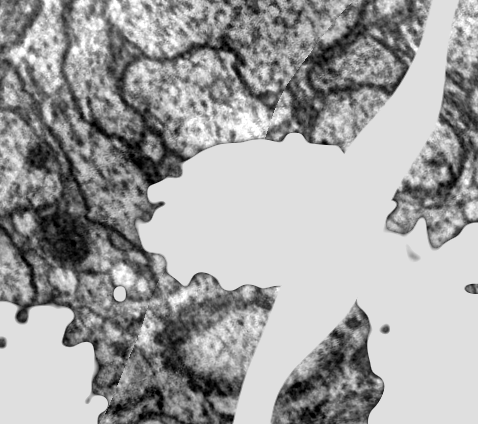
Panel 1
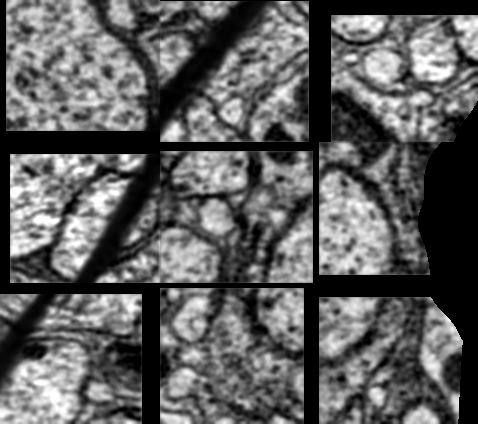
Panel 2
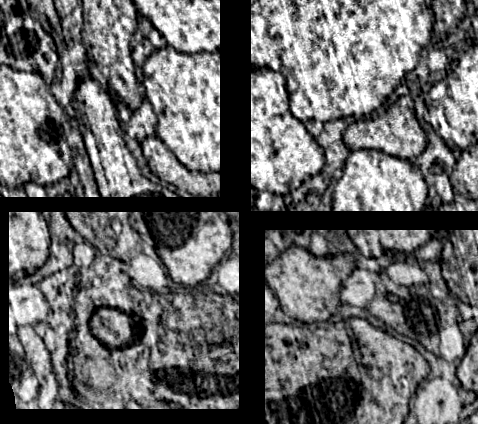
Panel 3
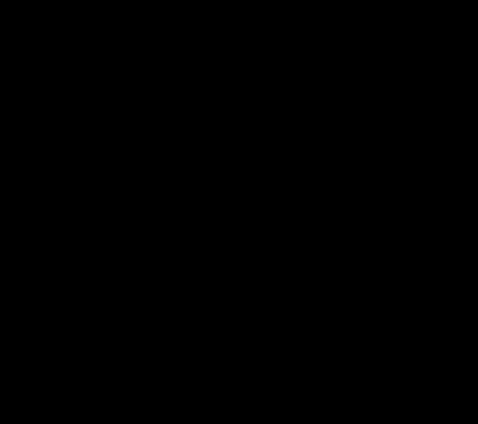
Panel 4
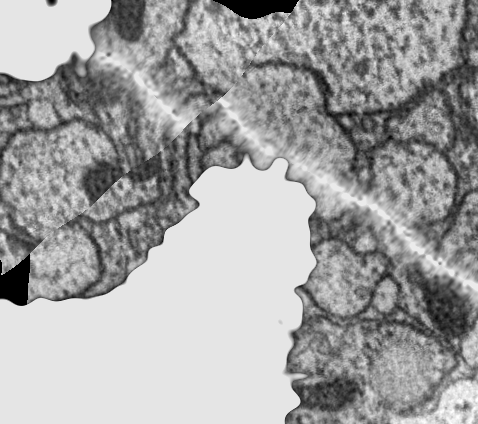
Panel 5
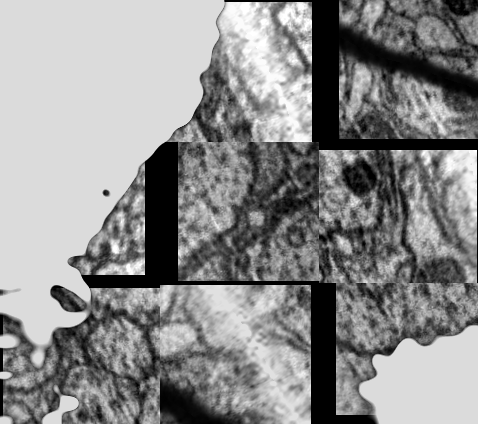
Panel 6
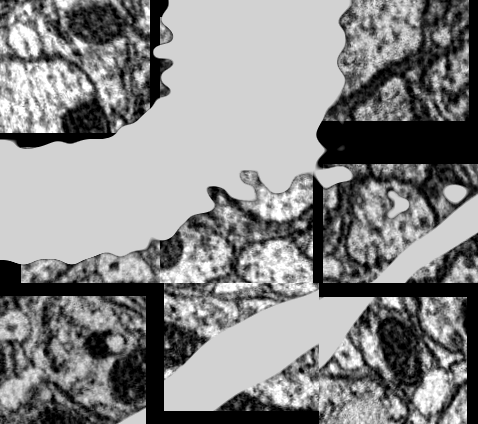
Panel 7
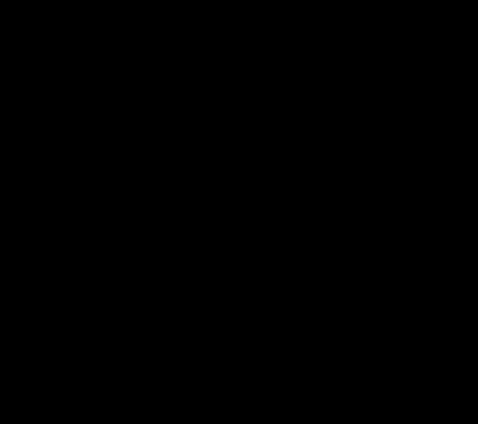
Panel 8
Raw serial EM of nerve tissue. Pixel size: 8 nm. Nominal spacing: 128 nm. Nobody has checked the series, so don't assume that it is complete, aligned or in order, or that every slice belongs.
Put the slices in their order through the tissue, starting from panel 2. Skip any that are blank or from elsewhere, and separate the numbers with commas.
2, 1, 3, 6, 5, 7

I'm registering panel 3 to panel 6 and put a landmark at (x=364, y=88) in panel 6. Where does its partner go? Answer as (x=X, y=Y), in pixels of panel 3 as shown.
(x=58, y=385)

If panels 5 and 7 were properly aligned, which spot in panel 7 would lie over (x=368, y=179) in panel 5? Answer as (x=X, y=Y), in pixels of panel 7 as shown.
(x=348, y=217)

